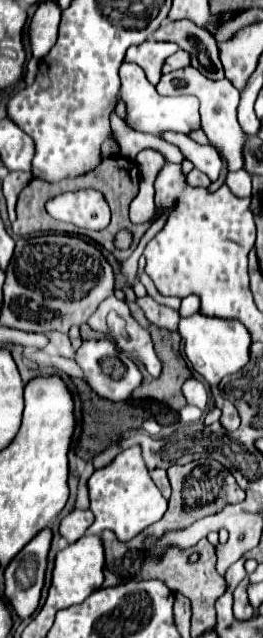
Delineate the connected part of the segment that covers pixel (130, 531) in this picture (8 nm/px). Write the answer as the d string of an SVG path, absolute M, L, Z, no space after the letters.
M137 445L121 451L107 467L103 469L97 469L91 479L87 481L87 487L89 487L89 509L93 511L95 515L95 521L93 525L87 529L89 535L99 535L103 529L109 529L117 535L119 541L129 541L133 539L137 533L141 533L145 527L153 525L155 521L159 521L167 509L167 501L165 497L161 495L161 491L157 489L157 485L153 483L153 479L149 477L147 473L147 467L145 467L145 461L141 457L141 449Z

